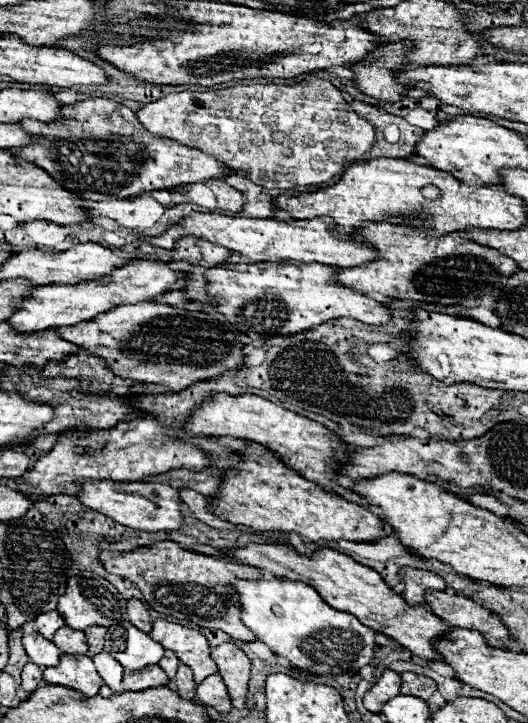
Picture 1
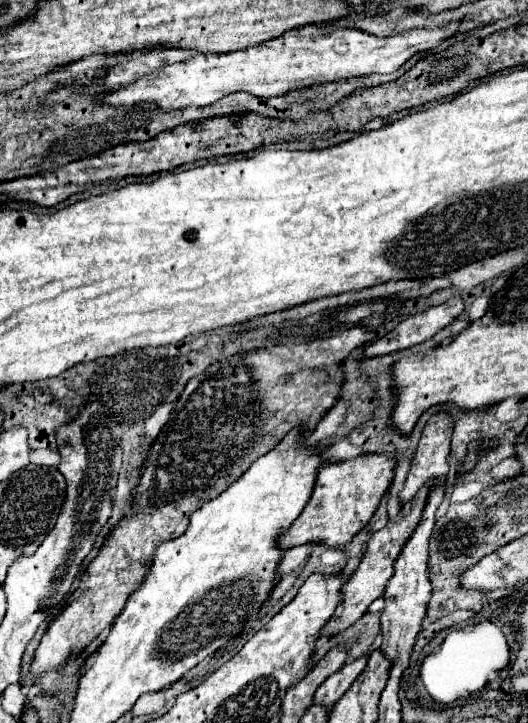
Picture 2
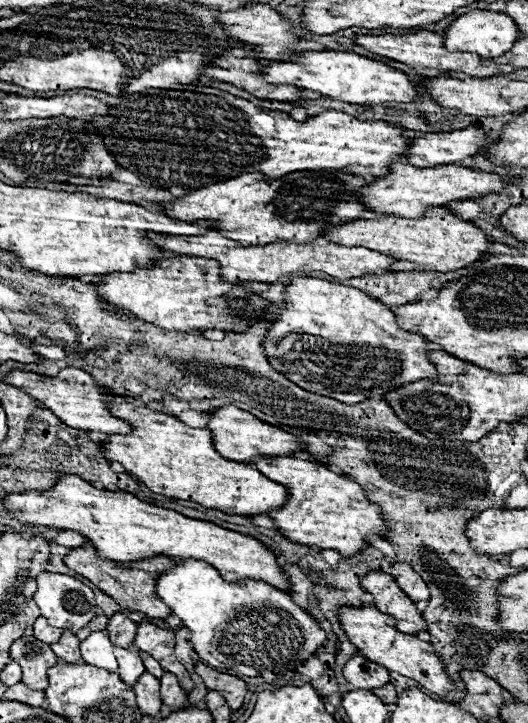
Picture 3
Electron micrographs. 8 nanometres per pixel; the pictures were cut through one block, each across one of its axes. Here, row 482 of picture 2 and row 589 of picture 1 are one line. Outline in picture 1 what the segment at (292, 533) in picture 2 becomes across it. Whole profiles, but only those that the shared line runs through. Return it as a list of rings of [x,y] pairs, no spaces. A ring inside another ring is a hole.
[[[246,544],[238,546],[230,552],[224,552],[224,560],[240,562],[246,566],[254,566],[260,570],[266,570],[278,578],[306,582],[312,588],[318,590],[322,600],[330,604],[332,608],[338,608],[342,612],[350,612],[362,620],[368,628],[386,634],[394,638],[400,646],[410,650],[412,654],[424,658],[424,660],[440,660],[440,654],[434,650],[434,642],[444,636],[450,626],[444,624],[438,616],[428,612],[424,606],[410,606],[404,602],[400,594],[394,594],[386,582],[380,578],[380,574],[368,566],[362,566],[354,562],[350,556],[340,554],[330,548],[320,548],[312,556],[304,556],[290,546],[274,546],[274,544]]]

